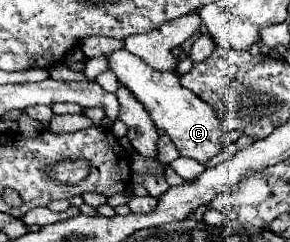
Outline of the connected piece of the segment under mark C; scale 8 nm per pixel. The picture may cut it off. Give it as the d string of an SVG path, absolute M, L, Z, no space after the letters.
M126 48L122 50L116 50L112 54L106 56L108 58L108 70L112 70L118 78L118 82L128 88L130 92L134 92L134 98L144 106L144 110L150 114L150 118L156 122L156 128L164 130L170 140L174 142L174 146L178 148L178 152L186 158L194 158L198 160L200 164L204 164L208 158L212 158L214 154L220 152L222 148L222 142L220 138L224 136L222 128L220 128L220 120L214 116L214 108L210 108L210 104L206 104L204 100L200 100L192 90L186 90L182 84L180 84L180 78L174 74L174 72L162 72L162 70L154 70L150 66L146 66L146 62L142 62L136 54L130 54Z

